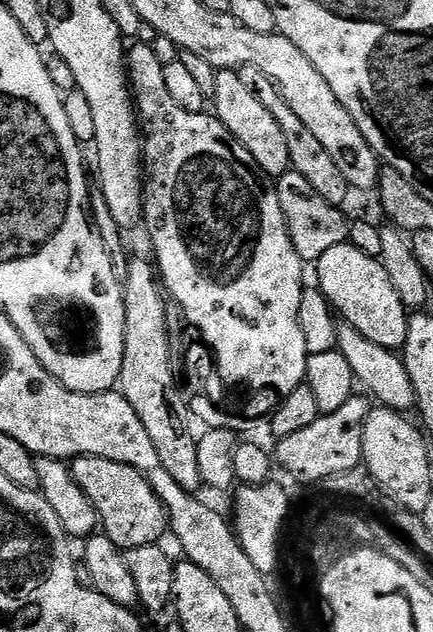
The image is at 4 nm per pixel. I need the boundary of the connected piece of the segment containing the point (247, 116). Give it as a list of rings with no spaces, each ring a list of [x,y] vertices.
[[[220,69],[216,73],[214,93],[210,96],[211,102],[216,102],[214,114],[226,125],[226,129],[240,142],[254,157],[260,170],[269,177],[279,177],[290,170],[290,149],[286,149],[286,137],[282,133],[282,125],[274,121],[274,113],[242,85],[239,74],[232,69]]]

